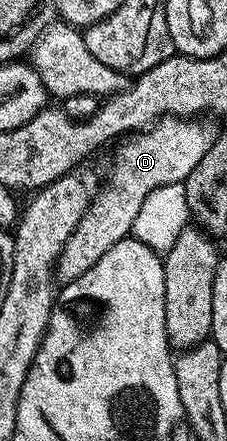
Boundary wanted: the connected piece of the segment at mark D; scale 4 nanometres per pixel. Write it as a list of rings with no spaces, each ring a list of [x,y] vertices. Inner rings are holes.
[[[168,115],[154,127],[136,132],[122,142],[124,145],[115,157],[115,166],[111,169],[107,186],[96,197],[94,194],[90,198],[86,218],[76,227],[75,233],[68,239],[62,255],[59,256],[57,277],[60,282],[77,280],[104,253],[124,240],[134,230],[137,215],[154,189],[162,185],[180,184],[189,175],[189,171],[193,171],[194,160],[182,161],[179,158],[189,156],[191,149],[200,148],[198,139],[191,137],[191,129],[187,125],[190,124]]]

